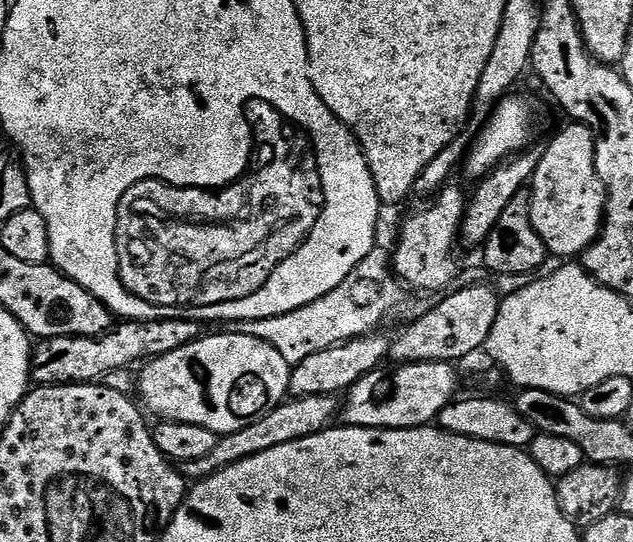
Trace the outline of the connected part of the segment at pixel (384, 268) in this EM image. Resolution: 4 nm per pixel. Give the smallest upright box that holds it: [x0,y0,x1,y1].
[222,246,431,366]

